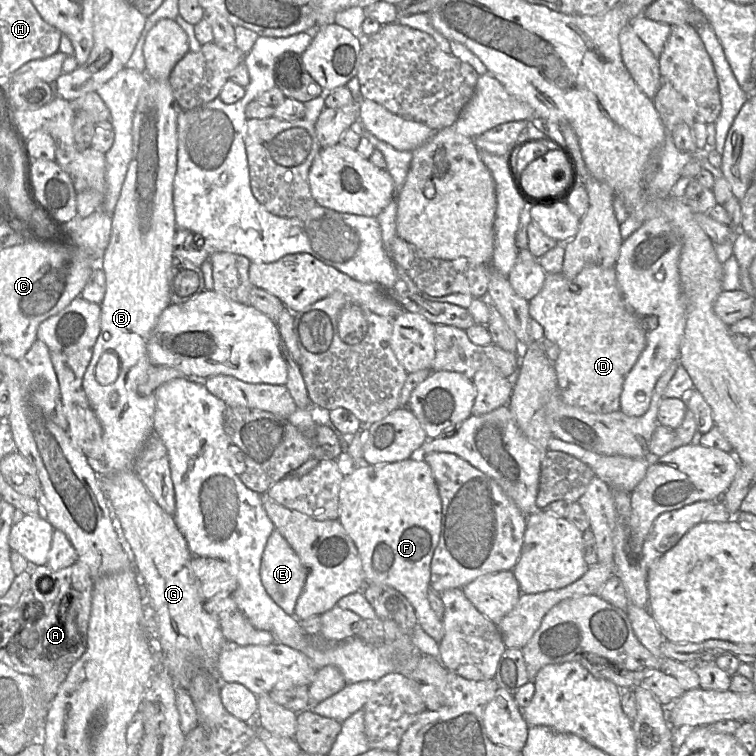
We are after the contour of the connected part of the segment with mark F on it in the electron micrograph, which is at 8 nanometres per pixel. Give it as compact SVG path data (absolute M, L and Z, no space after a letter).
M418 456L354 469L340 485L338 520L358 550L365 584L386 585L402 593L415 610L418 626L440 643L444 626L430 607L428 591L442 505L429 465Z

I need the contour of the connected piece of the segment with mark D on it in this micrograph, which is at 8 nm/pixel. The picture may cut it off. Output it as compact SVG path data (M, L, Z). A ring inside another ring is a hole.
M596 264L587 265L572 280L562 272L547 274L542 289L529 301L529 314L543 327L545 341L559 347L559 356L553 363L562 401L591 413L619 410L625 377L645 348L646 338L640 319L623 298L615 266L607 268Z

